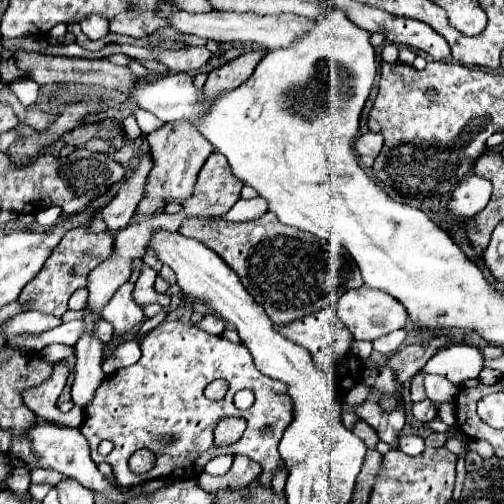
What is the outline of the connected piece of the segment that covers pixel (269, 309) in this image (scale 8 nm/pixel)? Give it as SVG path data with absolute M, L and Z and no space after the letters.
M272 212L248 222L190 216L182 222L178 232L200 240L220 254L274 324L288 324L308 312L316 312L338 302L346 290L362 286L358 266L348 252L336 252L332 258L324 240L318 240L318 236L310 232L284 226Z

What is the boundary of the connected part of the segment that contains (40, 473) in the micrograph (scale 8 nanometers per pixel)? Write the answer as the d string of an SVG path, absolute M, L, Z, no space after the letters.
M36 469L30 472L31 482L35 484L52 484L56 486L58 480L62 478L62 474L50 469Z

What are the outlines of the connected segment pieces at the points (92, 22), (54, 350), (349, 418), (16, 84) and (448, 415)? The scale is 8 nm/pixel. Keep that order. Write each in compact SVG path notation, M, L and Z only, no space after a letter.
M88 16L80 22L80 26L90 40L100 40L108 34L108 20L100 20L100 16Z
M52 344L52 346L46 346L42 350L42 356L46 356L50 362L58 362L58 360L70 358L72 354L74 354L74 348L72 346L64 346L64 344Z
M356 384L342 400L342 420L344 420L344 426L348 430L354 428L354 424L360 420L358 414L356 414L356 408L360 404L366 402L366 398L370 396L372 392L372 386L366 386L366 384Z
M16 78L10 82L10 90L18 96L24 106L32 106L38 98L38 84L28 78Z
M442 403L438 406L439 419L448 425L456 423L455 405L451 403Z

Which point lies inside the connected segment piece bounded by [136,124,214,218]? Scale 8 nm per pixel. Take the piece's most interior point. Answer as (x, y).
(179, 151)

